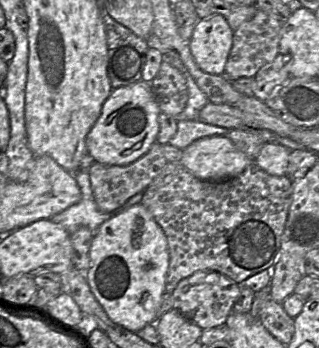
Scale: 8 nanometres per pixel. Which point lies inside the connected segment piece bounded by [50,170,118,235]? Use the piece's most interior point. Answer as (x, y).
(85, 213)

